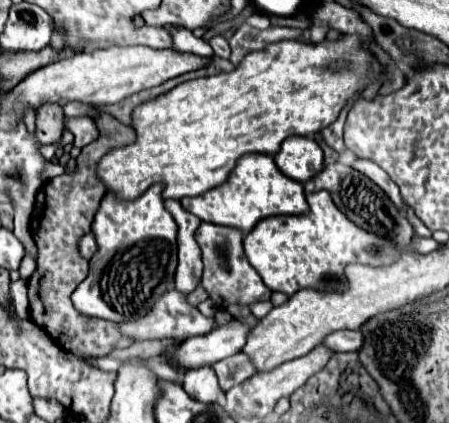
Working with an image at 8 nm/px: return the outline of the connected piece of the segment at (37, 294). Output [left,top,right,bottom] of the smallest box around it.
[28,112,134,358]

